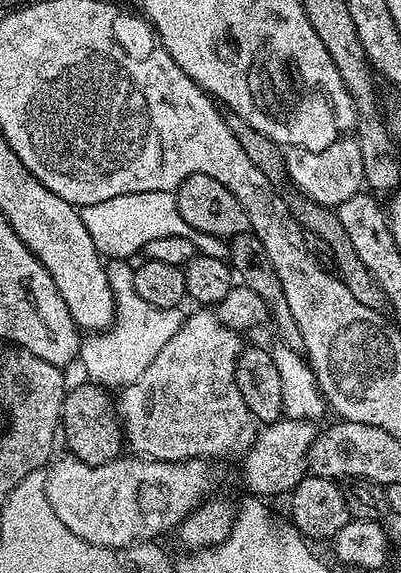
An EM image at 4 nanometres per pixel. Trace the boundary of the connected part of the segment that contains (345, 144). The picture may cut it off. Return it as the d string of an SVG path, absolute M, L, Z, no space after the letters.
M342 136L319 151L302 149L301 146L288 147L284 150L284 159L290 184L325 207L336 208L364 188L364 161L356 138Z

